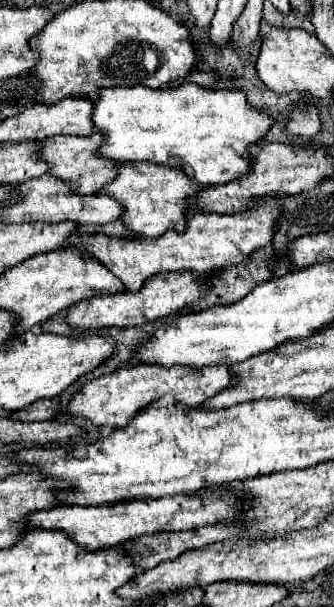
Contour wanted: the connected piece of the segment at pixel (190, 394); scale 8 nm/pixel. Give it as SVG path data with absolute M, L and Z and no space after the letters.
M136 364L128 368L118 368L112 374L104 374L100 378L88 380L80 394L76 394L70 402L70 412L86 416L96 426L116 426L124 428L140 410L150 406L150 402L162 398L164 394L172 394L176 400L188 406L200 406L208 398L216 396L218 392L226 390L234 384L234 372L230 366L206 366L206 368L190 368L190 366L174 366L174 368L162 368L162 366L146 366Z

